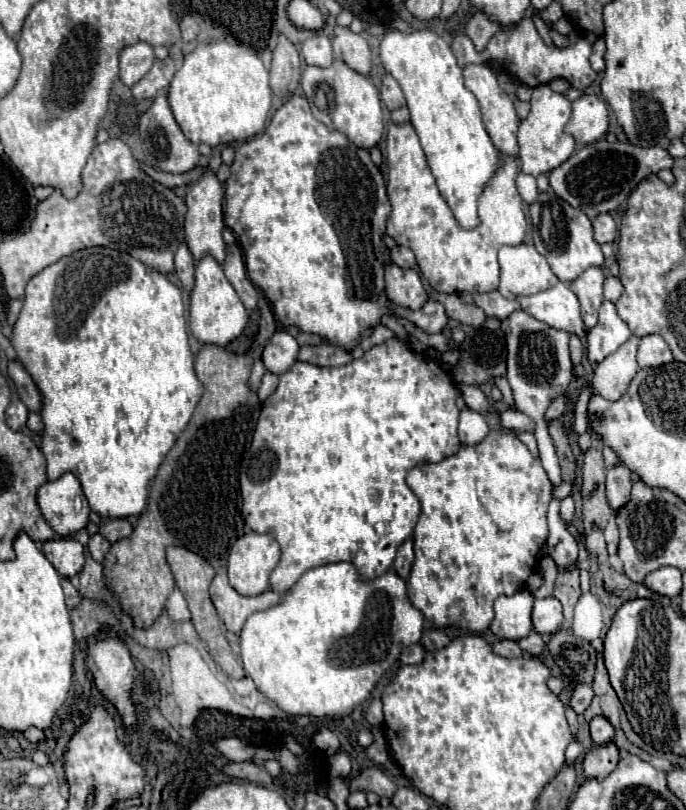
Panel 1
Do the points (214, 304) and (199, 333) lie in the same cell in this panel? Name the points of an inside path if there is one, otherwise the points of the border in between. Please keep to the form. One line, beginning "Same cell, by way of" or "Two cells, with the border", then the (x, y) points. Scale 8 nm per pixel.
Same cell, by way of (199, 318)

